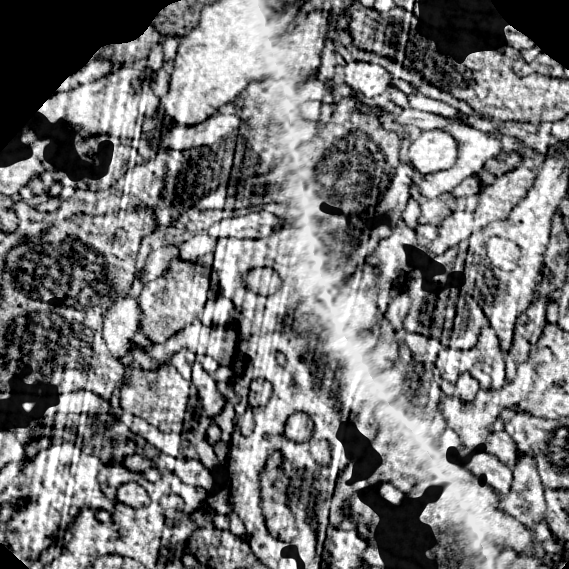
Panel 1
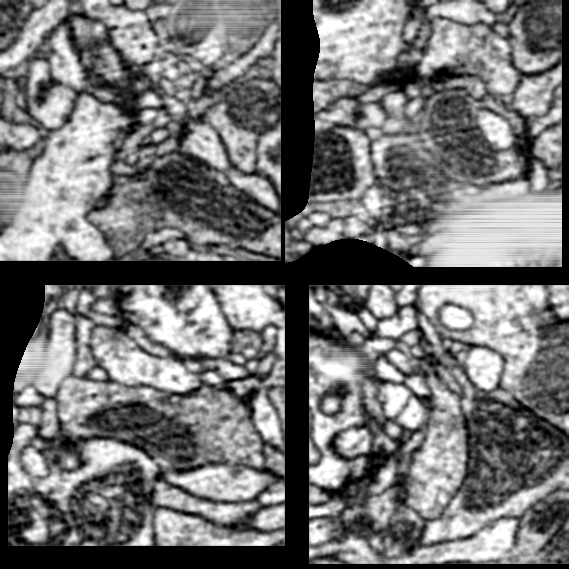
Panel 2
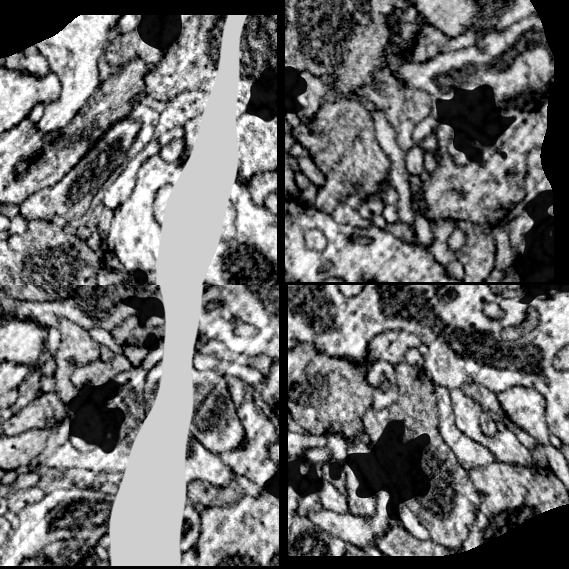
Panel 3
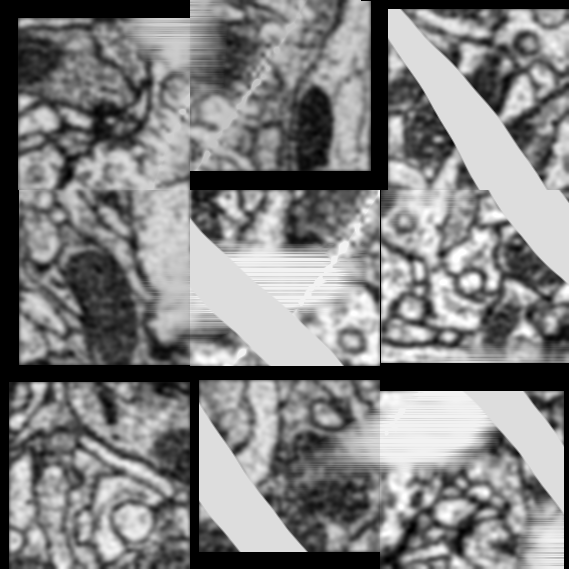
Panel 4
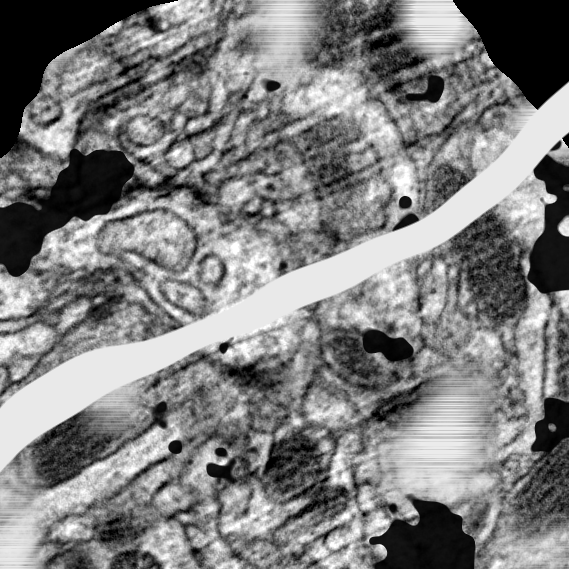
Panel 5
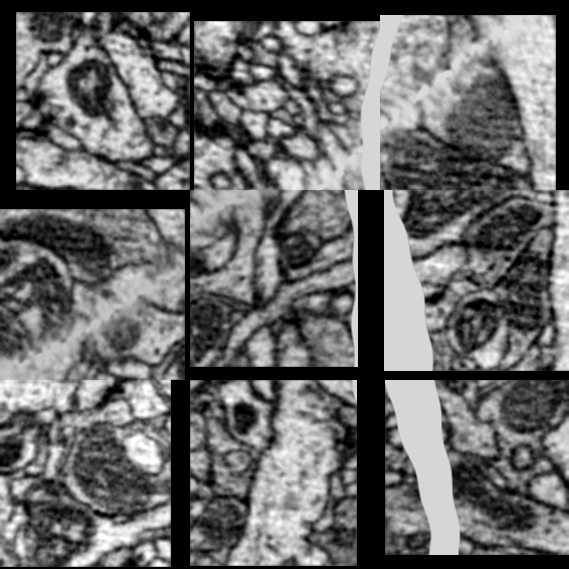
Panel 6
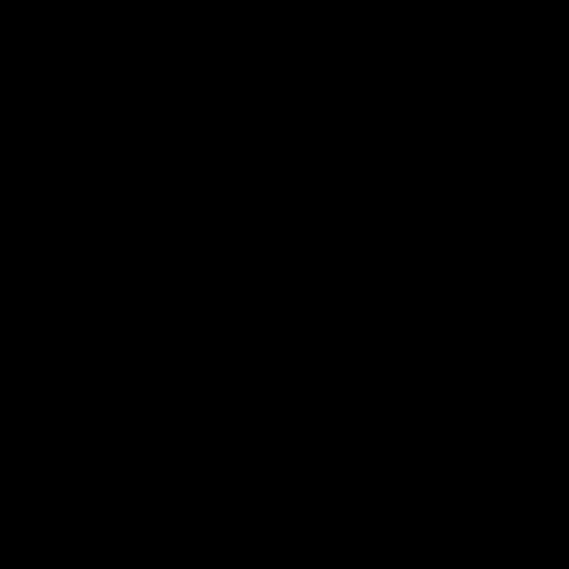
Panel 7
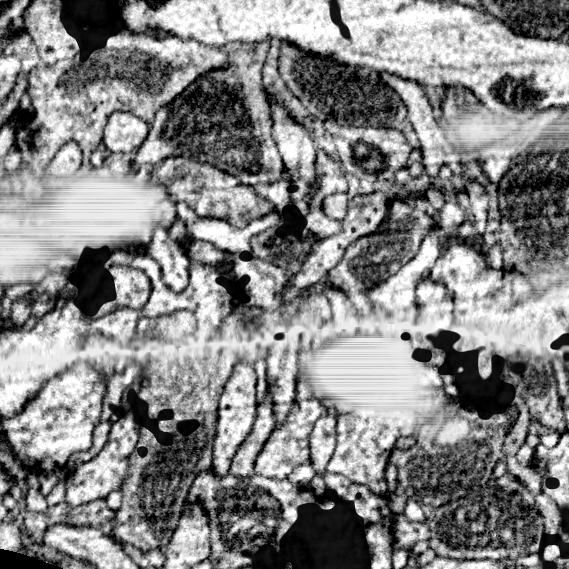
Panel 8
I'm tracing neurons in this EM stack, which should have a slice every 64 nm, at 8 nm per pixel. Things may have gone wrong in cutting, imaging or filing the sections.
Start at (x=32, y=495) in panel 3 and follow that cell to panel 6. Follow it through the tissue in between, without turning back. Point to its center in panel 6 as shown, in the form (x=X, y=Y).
(x=120, y=559)

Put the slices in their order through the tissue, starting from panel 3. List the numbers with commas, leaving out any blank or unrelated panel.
3, 1, 4, 5, 8, 2, 6

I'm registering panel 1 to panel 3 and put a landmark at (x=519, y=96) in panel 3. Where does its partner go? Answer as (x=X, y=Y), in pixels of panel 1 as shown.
(x=58, y=527)

